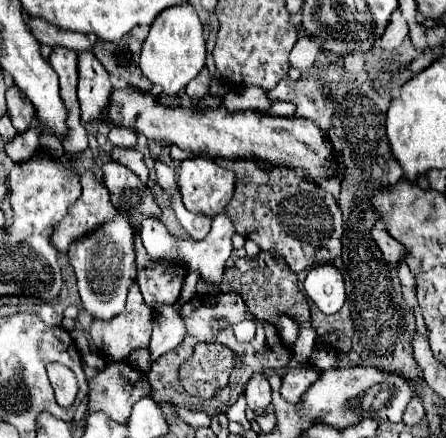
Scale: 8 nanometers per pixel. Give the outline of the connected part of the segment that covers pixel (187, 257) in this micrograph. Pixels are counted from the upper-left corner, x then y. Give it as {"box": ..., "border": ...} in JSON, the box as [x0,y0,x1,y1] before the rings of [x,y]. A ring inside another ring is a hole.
{"box":[140,212,236,284],"border":[[[222,212],[222,214],[212,218],[212,230],[200,242],[178,240],[178,238],[170,236],[166,226],[158,218],[146,218],[140,224],[140,236],[142,236],[144,248],[150,254],[150,258],[154,258],[154,260],[178,260],[178,262],[186,264],[190,272],[200,270],[200,276],[204,280],[212,282],[212,284],[218,284],[222,280],[224,268],[226,268],[226,260],[232,254],[232,236],[234,234],[236,234],[236,228],[234,228],[234,224],[232,224],[232,220],[230,220],[230,216],[226,212]]]}

